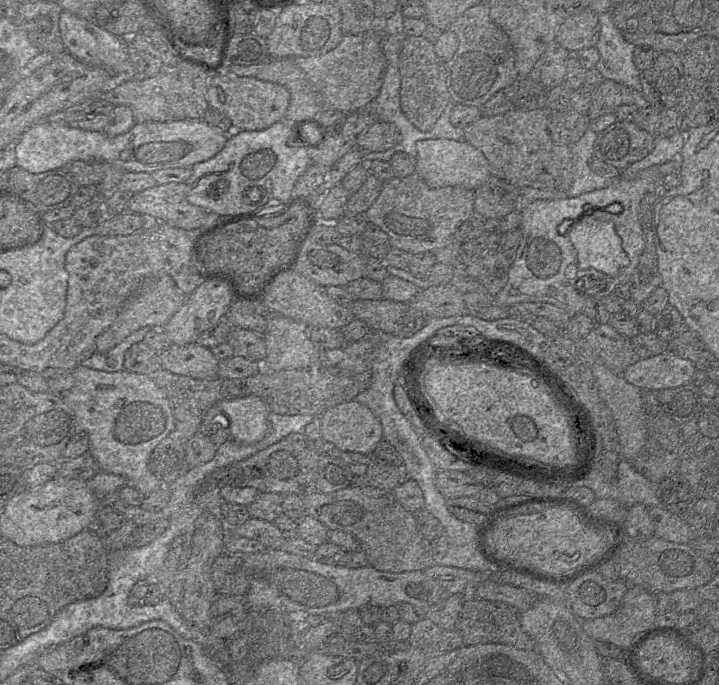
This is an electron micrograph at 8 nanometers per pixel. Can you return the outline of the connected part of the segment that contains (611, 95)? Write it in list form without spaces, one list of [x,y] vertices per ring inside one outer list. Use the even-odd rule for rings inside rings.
[[[604,79],[597,89],[592,92],[591,105],[587,116],[592,121],[604,114],[615,113],[621,105],[633,105],[639,109],[649,106],[639,91]]]

